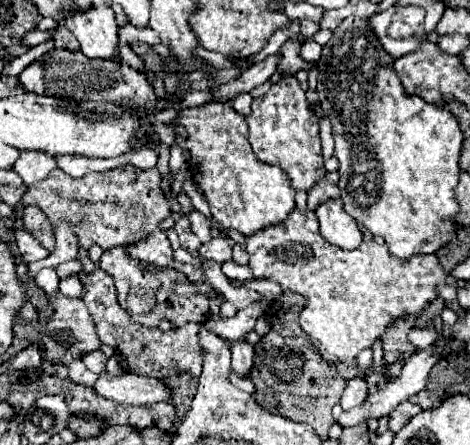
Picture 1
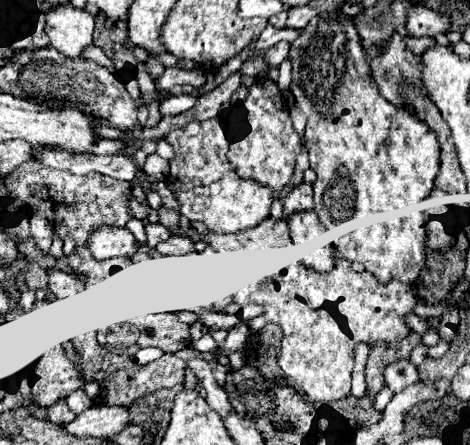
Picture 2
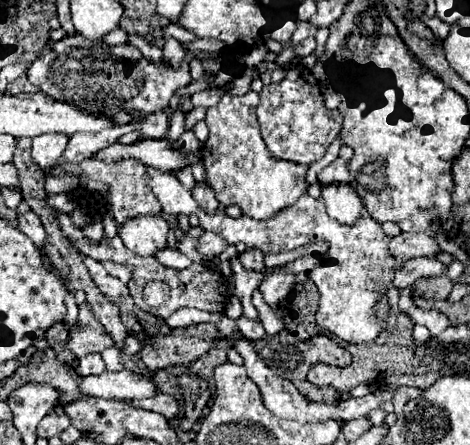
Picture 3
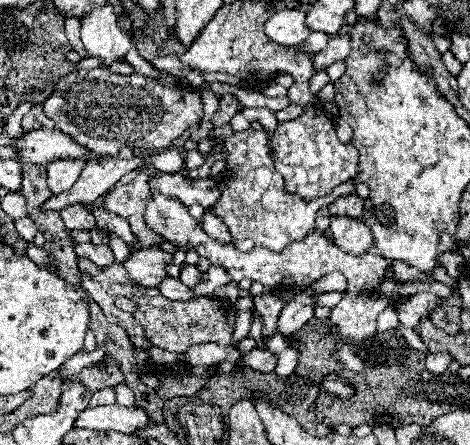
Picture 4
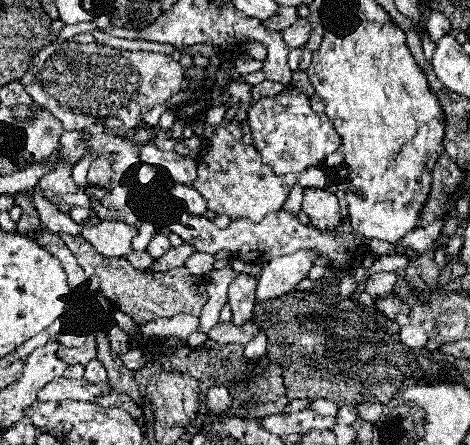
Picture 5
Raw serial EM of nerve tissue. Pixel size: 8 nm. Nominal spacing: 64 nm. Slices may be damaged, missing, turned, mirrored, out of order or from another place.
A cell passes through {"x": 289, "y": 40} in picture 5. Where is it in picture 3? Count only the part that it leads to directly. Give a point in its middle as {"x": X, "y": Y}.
{"x": 329, "y": 11}

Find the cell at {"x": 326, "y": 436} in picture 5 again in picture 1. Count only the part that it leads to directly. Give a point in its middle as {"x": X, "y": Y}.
{"x": 355, "y": 440}

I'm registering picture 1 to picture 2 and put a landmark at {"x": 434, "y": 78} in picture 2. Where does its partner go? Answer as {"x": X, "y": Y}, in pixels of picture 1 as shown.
{"x": 458, "y": 72}

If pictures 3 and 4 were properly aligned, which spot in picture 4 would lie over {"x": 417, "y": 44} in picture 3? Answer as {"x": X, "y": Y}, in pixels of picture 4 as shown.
{"x": 432, "y": 82}

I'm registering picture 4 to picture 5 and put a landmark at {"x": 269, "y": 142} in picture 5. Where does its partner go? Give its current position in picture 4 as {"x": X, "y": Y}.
{"x": 294, "y": 167}

